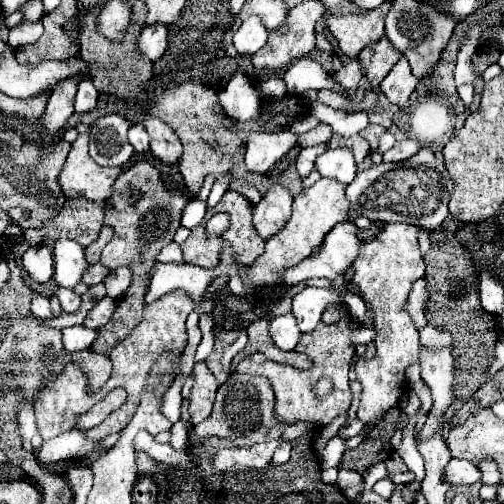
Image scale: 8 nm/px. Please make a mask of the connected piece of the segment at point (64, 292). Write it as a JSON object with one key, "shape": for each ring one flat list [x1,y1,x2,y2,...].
{"shape":[[57,288,55,292,59,296,59,302,61,302,61,308,67,310,67,312,77,312,79,306,81,306,81,296,75,294,73,290,67,290,67,288]]}

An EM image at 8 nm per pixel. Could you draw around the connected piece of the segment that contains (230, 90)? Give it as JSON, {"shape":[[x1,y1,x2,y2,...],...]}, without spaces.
{"shape":[[241,68,235,70,225,90,219,92,219,102,223,106,223,112,233,120,257,120,259,118,261,94,249,82,249,78,245,76]]}

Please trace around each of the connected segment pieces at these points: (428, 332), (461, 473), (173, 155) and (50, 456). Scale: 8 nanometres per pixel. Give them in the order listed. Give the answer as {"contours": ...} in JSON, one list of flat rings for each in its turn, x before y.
{"contours":[[[429,324,423,326,419,330,419,334,421,334,421,342,425,346,437,346,437,348,439,348,439,344,441,346,451,346,451,334,443,332,443,330,437,330,437,328,429,326]],[[451,460,445,468,445,478,449,478,451,484,473,484,481,482,481,470,469,460]],[[147,120,143,124,151,136,151,154,167,166,177,164,183,154,183,144,177,134,161,120]],[[69,430,55,440,43,442,43,446,41,446,43,450,37,454,37,462,49,464,49,462,57,462,57,460,81,458,81,454,85,454,93,446,97,446,97,442,91,442,91,446,89,446,89,440,85,440,85,436,79,430]]]}

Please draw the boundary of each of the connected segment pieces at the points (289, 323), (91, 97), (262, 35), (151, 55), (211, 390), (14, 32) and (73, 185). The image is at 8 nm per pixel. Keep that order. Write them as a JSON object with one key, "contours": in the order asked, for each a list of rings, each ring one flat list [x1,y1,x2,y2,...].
{"contours":[[[291,312,273,318,269,322,269,334,281,350,295,350,295,346,299,342,299,336,301,336,301,332,297,328,297,322,295,322]],[[83,80,77,88,77,96,75,96,75,112,89,112,95,108,99,98,97,88,93,86,91,80]],[[257,16,245,20,237,32,233,34,233,46,239,54,255,54,261,46,265,46,267,42,267,28,261,24,261,20]],[[157,22,153,26,145,26,139,38,139,48,149,60,159,60,167,48,167,36,169,26,163,22]],[[205,362,195,364,195,384,189,398,189,416,193,426,209,418,213,410,215,394,217,394,217,380,213,372,207,368]],[[37,20,37,22,21,22,21,24,17,24,15,28,11,28,7,42,9,42,13,48,19,48,19,46,23,46,23,44,35,42,41,34,43,34,43,26,41,26,39,20]],[[89,132,77,136,59,174,59,184,67,198,85,196,87,200,107,202,109,196,113,196,115,180,125,168,103,168,95,164,87,152,87,142]]]}

